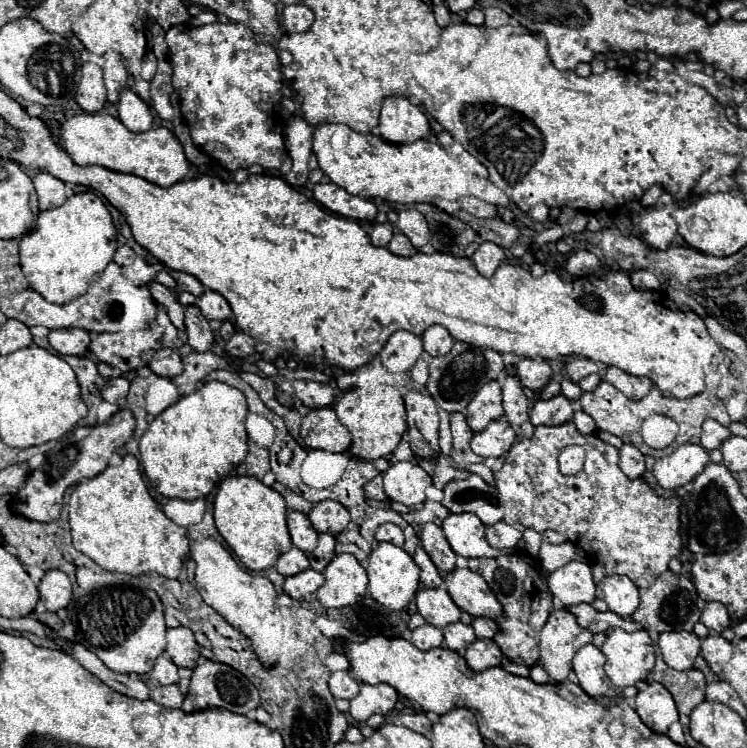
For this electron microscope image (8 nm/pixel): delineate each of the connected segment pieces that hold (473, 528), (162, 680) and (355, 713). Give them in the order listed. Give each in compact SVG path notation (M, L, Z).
M449 514L443 520L443 532L455 554L463 558L495 558L499 550L491 548L485 538L485 524L475 514Z
M159 658L149 674L149 682L151 686L167 686L167 684L175 684L179 682L179 674L177 674L177 666L169 660L169 658Z
M363 684L359 694L351 700L349 714L355 720L367 720L373 714L389 714L397 702L397 690L389 684Z

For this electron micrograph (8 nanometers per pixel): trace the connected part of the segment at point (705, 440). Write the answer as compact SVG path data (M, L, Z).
M707 420L707 422L703 424L703 432L701 432L701 446L703 446L703 450L707 450L707 452L717 450L729 436L731 436L729 430L723 428L719 422Z

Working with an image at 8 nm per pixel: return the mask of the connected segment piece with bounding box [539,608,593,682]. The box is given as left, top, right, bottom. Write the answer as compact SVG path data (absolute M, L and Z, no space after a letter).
M557 608L539 632L543 670L555 682L565 682L573 670L573 656L579 648L591 644L591 638L593 634L583 630L573 614Z

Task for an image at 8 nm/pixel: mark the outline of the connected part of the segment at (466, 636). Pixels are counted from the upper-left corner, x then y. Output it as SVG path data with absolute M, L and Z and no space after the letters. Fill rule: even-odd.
M453 622L443 628L443 642L445 642L445 648L449 648L449 650L459 652L473 640L475 640L475 632L469 624Z

